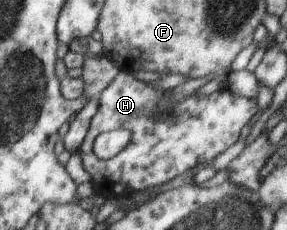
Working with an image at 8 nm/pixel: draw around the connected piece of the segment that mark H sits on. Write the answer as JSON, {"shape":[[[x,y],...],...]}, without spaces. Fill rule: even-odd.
{"shape":[[[120,71],[117,78],[113,79],[110,85],[103,91],[97,112],[94,114],[89,132],[79,152],[83,167],[90,174],[97,193],[104,197],[108,195],[109,197],[124,199],[129,197],[131,192],[163,186],[165,182],[185,174],[187,170],[191,170],[191,168],[195,168],[195,166],[199,166],[203,162],[213,160],[217,154],[225,152],[235,142],[240,142],[249,120],[259,112],[257,97],[249,98],[235,93],[229,94],[225,88],[205,97],[199,97],[196,93],[193,93],[186,99],[176,102],[170,111],[166,111],[163,106],[166,92],[159,90],[151,82],[146,83],[137,80],[132,72],[127,71]],[[124,128],[132,130],[129,146],[112,159],[100,159],[94,153],[96,138],[103,133]]]}

